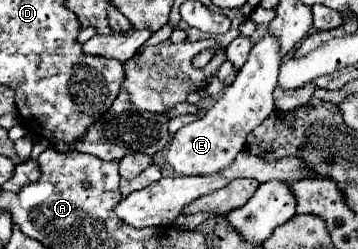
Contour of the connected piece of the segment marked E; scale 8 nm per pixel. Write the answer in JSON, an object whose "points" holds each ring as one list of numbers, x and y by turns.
{"points":[[268,32,252,46,248,62,240,68,236,80,224,90,224,94,216,100,212,108,206,110,202,118,192,124,182,126,166,152,168,164,180,176,194,176,194,174,216,174,230,166,240,150,244,150,244,142,250,130,254,130,270,112,274,110,272,92,278,86,278,68,280,68,280,42,278,38]]}

